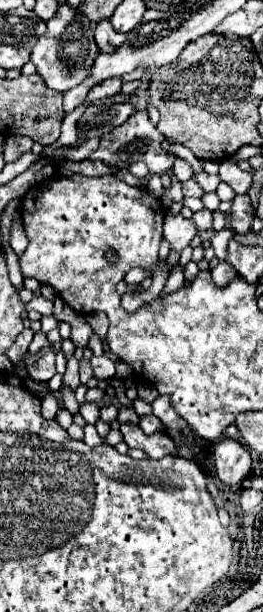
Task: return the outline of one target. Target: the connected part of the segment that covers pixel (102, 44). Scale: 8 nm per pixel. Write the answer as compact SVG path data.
M110 20L98 22L96 32L94 32L94 38L96 38L96 44L98 44L100 52L114 52L114 48L120 48L120 44L124 44L124 40L126 40L124 34L118 34L112 28Z

